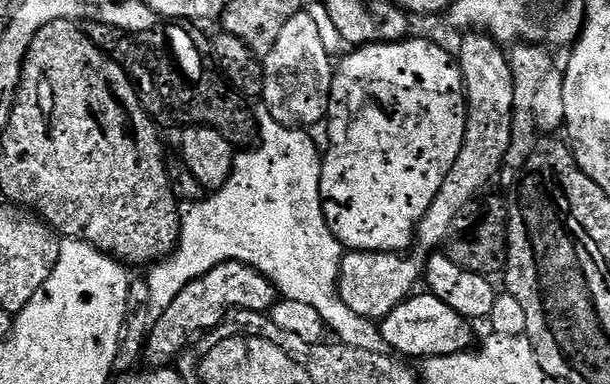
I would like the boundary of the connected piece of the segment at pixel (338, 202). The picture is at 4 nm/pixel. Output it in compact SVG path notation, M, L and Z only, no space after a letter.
M408 37L401 42L379 42L375 46L360 46L350 51L351 55L343 63L336 65L331 80L331 103L327 109L327 134L331 137L331 147L325 150L323 171L321 172L321 196L323 197L323 215L327 227L333 236L348 251L380 250L383 254L403 252L407 245L417 238L416 226L425 216L429 204L433 204L433 196L441 188L449 168L457 160L461 152L461 144L465 140L467 127L467 95L463 89L463 74L459 71L456 59L451 58L435 42L426 42L423 38Z

